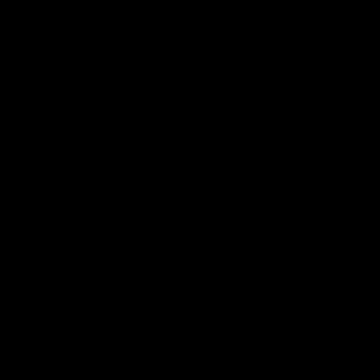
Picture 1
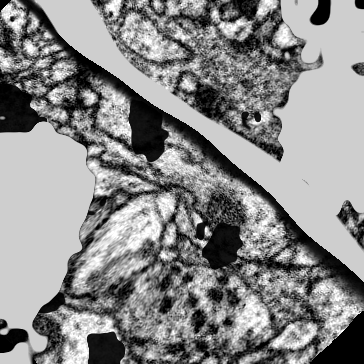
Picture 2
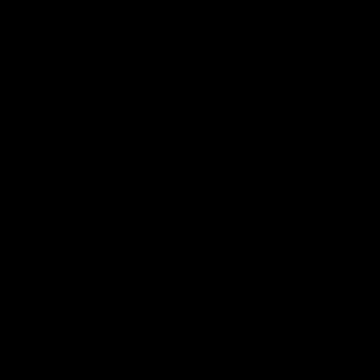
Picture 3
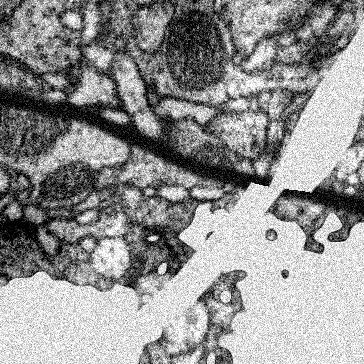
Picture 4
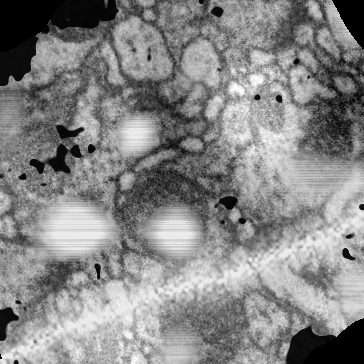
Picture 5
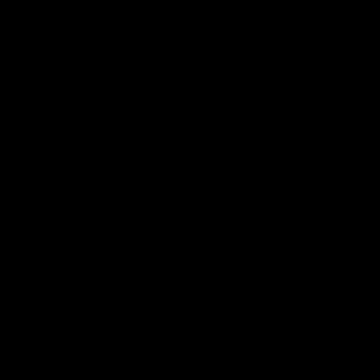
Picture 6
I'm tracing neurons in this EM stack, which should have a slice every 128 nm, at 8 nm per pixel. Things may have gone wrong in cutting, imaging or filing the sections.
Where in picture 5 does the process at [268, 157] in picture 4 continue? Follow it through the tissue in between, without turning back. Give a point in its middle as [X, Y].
[60, 190]

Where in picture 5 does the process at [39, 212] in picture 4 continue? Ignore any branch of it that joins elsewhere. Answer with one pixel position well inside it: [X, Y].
[305, 86]

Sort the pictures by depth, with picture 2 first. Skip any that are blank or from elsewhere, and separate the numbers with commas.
2, 5, 4

